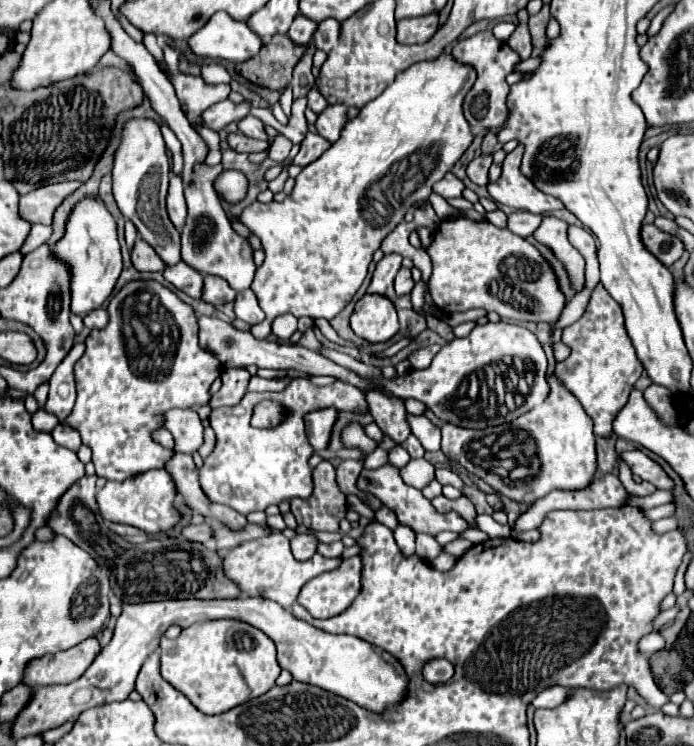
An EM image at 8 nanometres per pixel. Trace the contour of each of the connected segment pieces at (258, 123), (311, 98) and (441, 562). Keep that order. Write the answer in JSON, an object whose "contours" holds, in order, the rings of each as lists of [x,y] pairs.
{"contours":[[[[246,116],[238,122],[238,130],[250,138],[258,138],[258,140],[268,140],[268,134],[264,132],[264,122],[260,118],[254,116]]],[[[312,86],[310,88],[310,92],[308,92],[308,108],[312,108],[316,114],[320,114],[326,106],[328,106],[328,102],[326,102],[326,98],[322,98],[320,94],[318,94],[318,90],[316,90],[316,86]]],[[[442,552],[438,558],[432,560],[432,566],[434,566],[436,570],[444,570],[444,572],[448,572],[448,568],[456,564],[456,560],[458,560],[456,556],[452,556],[452,554],[448,554],[448,552]]]]}

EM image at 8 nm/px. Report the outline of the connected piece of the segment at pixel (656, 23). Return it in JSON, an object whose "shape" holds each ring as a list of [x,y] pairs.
{"shape":[[[666,6],[664,10],[660,10],[660,12],[652,18],[652,24],[650,24],[650,28],[648,28],[648,36],[654,36],[654,34],[660,30],[660,26],[662,26],[664,18],[672,12],[672,8],[674,8],[674,6]]]}

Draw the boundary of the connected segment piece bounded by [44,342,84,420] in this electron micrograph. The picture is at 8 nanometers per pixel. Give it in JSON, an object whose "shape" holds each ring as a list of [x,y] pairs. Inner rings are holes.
{"shape":[[[74,342],[72,350],[66,354],[62,364],[54,370],[50,378],[50,392],[48,400],[44,404],[44,410],[52,412],[58,416],[58,420],[64,420],[76,400],[76,388],[74,388],[74,362],[84,354],[84,342]]]}

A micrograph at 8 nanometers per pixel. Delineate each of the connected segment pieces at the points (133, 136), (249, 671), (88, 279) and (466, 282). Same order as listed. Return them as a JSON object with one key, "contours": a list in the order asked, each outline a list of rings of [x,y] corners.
{"contours":[[[[128,118],[120,134],[120,146],[114,154],[114,198],[120,212],[134,222],[138,234],[158,252],[166,266],[174,266],[182,260],[178,256],[180,230],[170,224],[166,212],[166,190],[170,180],[170,162],[160,126],[152,118]]],[[[238,620],[198,622],[182,630],[180,638],[164,640],[160,648],[162,648],[160,674],[164,676],[166,682],[170,682],[178,692],[182,692],[204,714],[222,714],[242,702],[248,702],[250,698],[262,696],[264,692],[268,692],[268,688],[272,688],[274,680],[280,674],[274,642],[266,638],[266,634],[260,632],[258,628]]],[[[84,196],[80,202],[76,202],[66,220],[64,236],[52,246],[52,256],[68,264],[70,268],[72,312],[78,316],[86,316],[90,310],[100,308],[104,300],[112,294],[112,288],[122,272],[116,220],[108,212],[100,196]]],[[[458,216],[440,222],[434,232],[434,242],[428,246],[428,256],[432,258],[432,276],[428,280],[428,292],[442,312],[466,312],[470,308],[494,310],[502,320],[518,322],[546,322],[554,326],[566,306],[566,296],[560,290],[558,278],[548,264],[548,260],[538,252],[534,244],[526,238],[512,234],[508,228],[496,228],[490,222],[474,222],[470,218]]]]}

